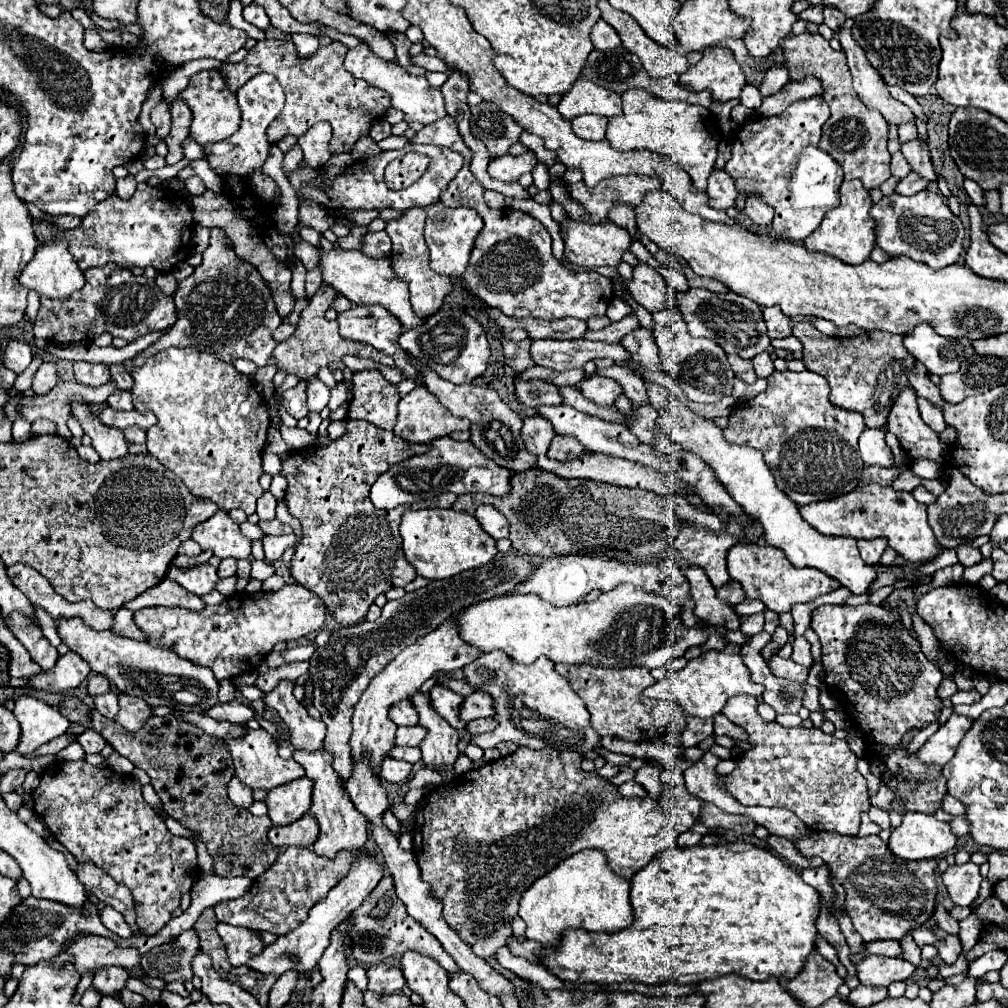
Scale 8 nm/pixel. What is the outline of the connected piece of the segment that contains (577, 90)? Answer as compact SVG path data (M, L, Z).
M578 78L576 84L562 96L556 108L566 120L572 120L582 114L600 114L612 118L622 114L622 100L616 92L604 90L590 80Z

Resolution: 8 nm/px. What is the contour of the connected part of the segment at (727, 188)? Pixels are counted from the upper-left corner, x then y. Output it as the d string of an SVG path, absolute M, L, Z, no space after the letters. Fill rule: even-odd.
M712 170L710 178L708 178L708 206L716 208L716 210L726 210L734 204L736 200L736 188L734 188L734 180L730 174L726 174L724 170Z

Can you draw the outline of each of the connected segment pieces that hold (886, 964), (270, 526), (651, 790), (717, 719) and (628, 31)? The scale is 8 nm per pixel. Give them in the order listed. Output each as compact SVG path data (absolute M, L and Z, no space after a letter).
M868 956L858 966L858 978L868 986L890 986L896 980L908 980L916 970L910 962L886 956Z
M270 520L270 522L260 522L258 524L266 534L272 534L272 536L280 536L281 534L293 533L293 529L284 524L280 524L278 520Z
M650 762L650 764L644 764L644 766L634 774L634 780L636 780L638 784L642 784L652 798L658 798L658 796L660 796L660 790L662 790L660 770L662 770L662 764Z
M724 714L714 716L714 734L718 734L718 736L724 734L724 736L730 736L736 740L748 740L748 734L740 726L732 724Z
M598 2L598 8L602 12L602 20L606 20L618 32L622 46L640 58L644 70L652 78L664 78L668 74L688 72L690 64L684 52L654 42L636 24L636 20L632 20L632 16L614 10L608 2Z

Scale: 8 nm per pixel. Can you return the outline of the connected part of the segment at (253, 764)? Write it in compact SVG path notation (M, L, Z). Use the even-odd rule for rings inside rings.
M244 728L244 730L246 730L244 736L236 736L232 740L224 740L224 744L228 746L230 756L234 760L236 776L240 778L242 784L246 784L252 790L256 790L256 788L272 790L272 788L276 788L280 784L288 784L288 782L298 780L298 778L304 776L304 768L300 768L300 764L282 760L278 756L278 742L272 738L272 734L268 734L262 728L258 728L258 730Z

